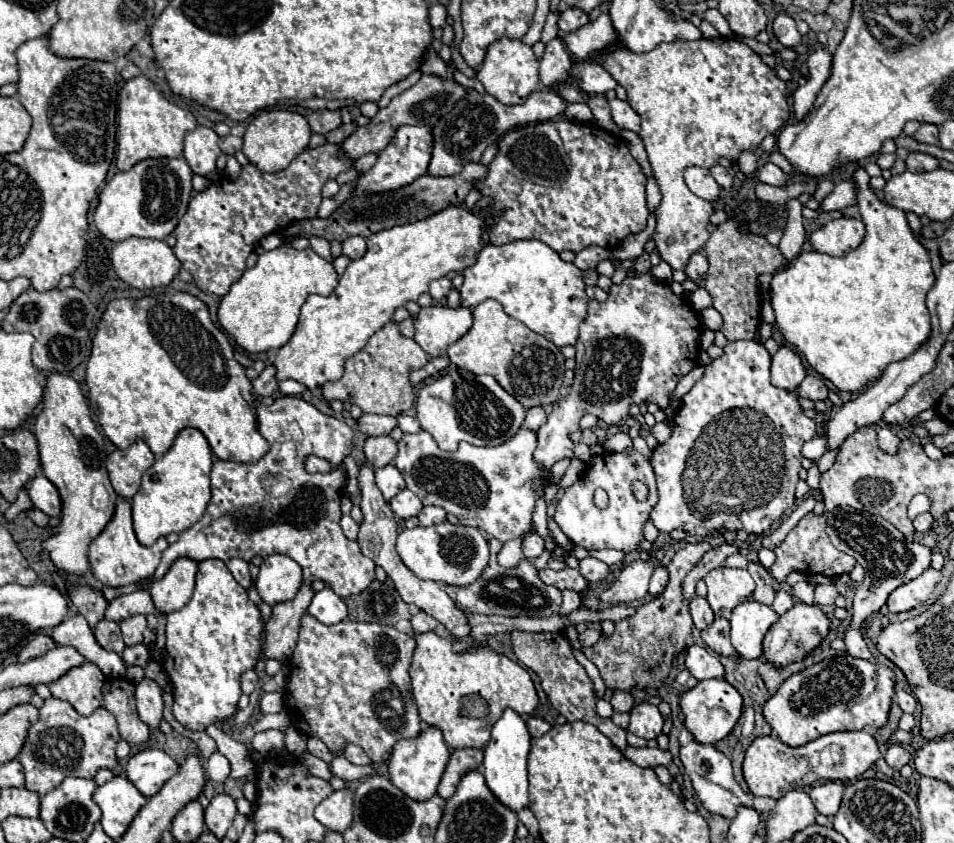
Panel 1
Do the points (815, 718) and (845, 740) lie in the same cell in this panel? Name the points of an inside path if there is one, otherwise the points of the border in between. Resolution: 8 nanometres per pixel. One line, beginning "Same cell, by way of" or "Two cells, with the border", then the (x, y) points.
Two cells, with the border (771, 734), (776, 736), (782, 743), (790, 745), (790, 747), (799, 747), (828, 733), (870, 730)

